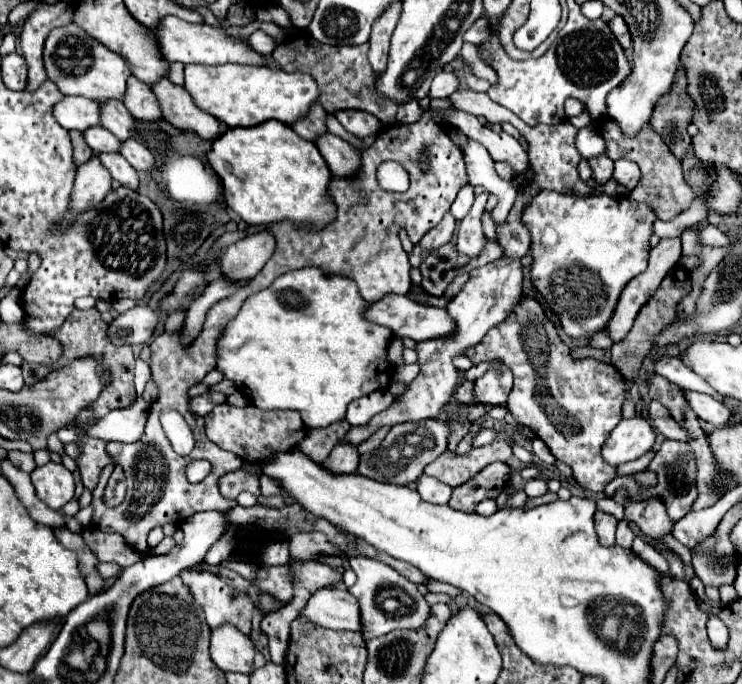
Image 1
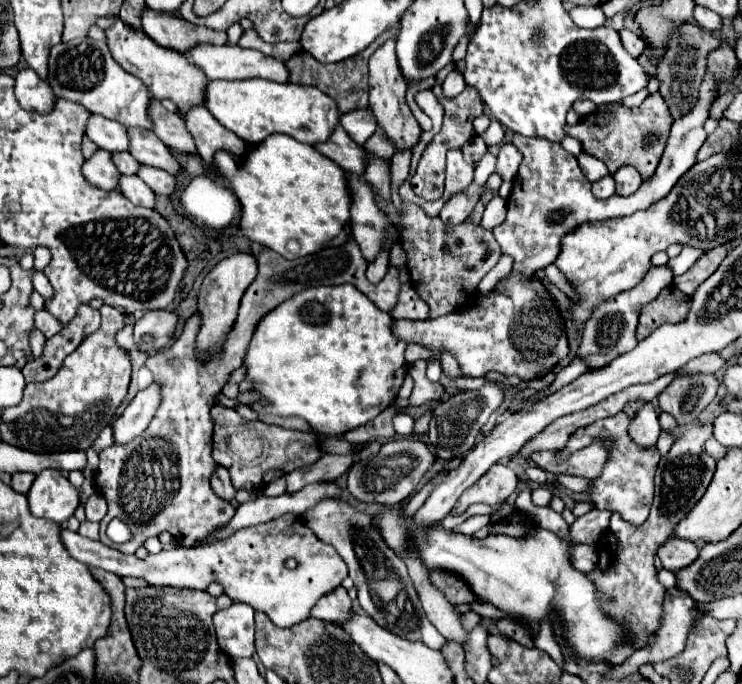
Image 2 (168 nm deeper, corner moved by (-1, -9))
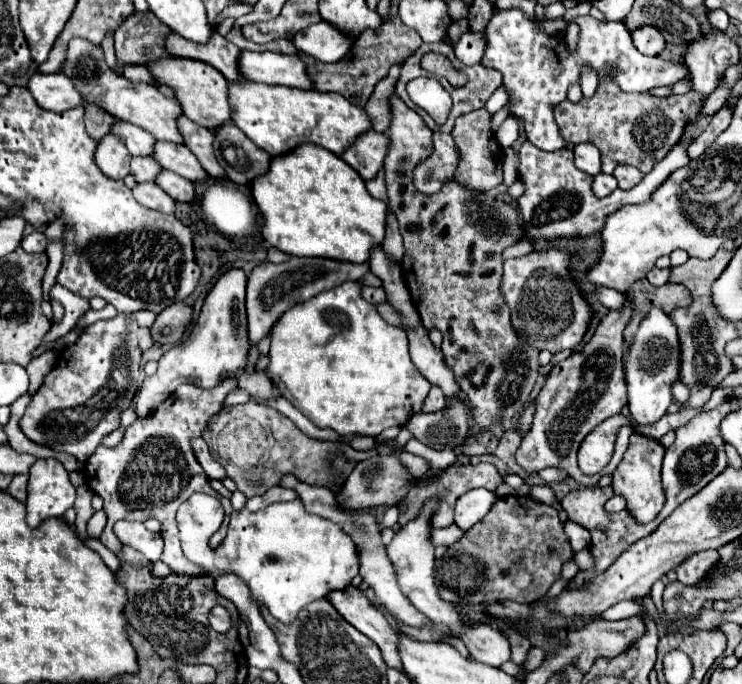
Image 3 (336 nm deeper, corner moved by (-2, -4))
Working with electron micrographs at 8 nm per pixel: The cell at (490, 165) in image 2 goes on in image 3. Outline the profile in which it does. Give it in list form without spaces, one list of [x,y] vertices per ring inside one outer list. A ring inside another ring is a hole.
[[[509,114],[505,118],[505,122],[499,126],[499,130],[495,132],[495,136],[497,136],[497,142],[503,148],[509,148],[519,138],[519,120],[517,120],[517,116]]]

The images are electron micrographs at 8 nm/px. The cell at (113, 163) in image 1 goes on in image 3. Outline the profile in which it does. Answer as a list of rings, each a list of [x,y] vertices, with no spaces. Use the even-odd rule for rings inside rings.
[[[155,182],[137,184],[133,188],[133,196],[139,204],[143,204],[149,210],[157,210],[157,212],[163,212],[163,214],[175,212],[175,200],[167,192],[163,192]]]

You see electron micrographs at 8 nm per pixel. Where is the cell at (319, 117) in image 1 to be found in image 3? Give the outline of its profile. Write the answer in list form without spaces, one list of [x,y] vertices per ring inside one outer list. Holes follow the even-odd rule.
[[[367,132],[355,140],[355,144],[341,156],[351,168],[355,168],[361,178],[371,180],[375,178],[381,168],[385,154],[389,150],[389,134],[387,132]]]

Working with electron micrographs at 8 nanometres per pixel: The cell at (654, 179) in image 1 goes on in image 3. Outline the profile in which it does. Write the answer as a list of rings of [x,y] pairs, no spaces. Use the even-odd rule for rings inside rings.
[[[605,78],[605,82],[599,82],[593,98],[581,98],[575,104],[569,100],[561,102],[555,108],[555,120],[567,142],[591,142],[599,148],[601,172],[611,174],[615,166],[629,164],[647,174],[681,140],[685,126],[697,116],[699,106],[701,96],[693,92],[685,96],[673,94],[669,98],[631,94],[619,90],[613,78]]]

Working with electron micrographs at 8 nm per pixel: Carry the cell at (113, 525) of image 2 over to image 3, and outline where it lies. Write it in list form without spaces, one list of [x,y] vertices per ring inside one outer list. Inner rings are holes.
[[[117,522],[113,530],[123,544],[131,544],[153,562],[159,560],[163,552],[163,540],[159,534],[149,532],[141,522]]]

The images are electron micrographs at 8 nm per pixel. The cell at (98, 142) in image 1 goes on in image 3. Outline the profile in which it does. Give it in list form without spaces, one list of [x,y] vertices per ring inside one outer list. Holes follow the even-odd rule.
[[[145,156],[145,158],[133,158],[131,160],[131,174],[135,176],[137,182],[155,182],[157,174],[163,172],[163,166],[151,158],[151,156]]]

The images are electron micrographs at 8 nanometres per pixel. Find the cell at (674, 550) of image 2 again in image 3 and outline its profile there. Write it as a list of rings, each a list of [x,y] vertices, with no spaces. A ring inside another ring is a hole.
[[[705,550],[699,554],[693,554],[689,560],[685,560],[675,572],[677,572],[677,580],[685,586],[697,586],[697,582],[701,582],[709,570],[713,570],[713,566],[717,564],[717,552],[715,550]]]

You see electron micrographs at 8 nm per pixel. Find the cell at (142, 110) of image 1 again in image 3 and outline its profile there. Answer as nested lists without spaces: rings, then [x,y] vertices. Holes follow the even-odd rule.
[[[181,116],[177,120],[177,124],[179,124],[179,130],[183,134],[185,146],[199,158],[199,162],[203,164],[207,174],[215,180],[225,180],[227,174],[219,166],[219,162],[215,160],[215,154],[213,154],[213,132],[203,128],[203,126],[197,126],[187,116]]]

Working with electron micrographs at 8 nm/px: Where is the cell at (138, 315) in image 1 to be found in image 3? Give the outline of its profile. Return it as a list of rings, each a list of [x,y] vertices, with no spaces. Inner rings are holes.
[[[177,302],[171,304],[169,308],[165,308],[155,324],[151,326],[151,334],[153,340],[157,344],[175,344],[181,340],[185,328],[191,324],[193,320],[193,308],[187,306],[185,302]]]

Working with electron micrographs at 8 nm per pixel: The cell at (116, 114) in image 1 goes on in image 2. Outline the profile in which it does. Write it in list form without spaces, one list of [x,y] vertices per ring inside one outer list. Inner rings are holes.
[[[132,127],[128,129],[128,153],[142,165],[152,165],[152,167],[160,167],[172,175],[178,173],[180,163],[174,159],[172,151],[148,129],[140,129],[140,127]]]

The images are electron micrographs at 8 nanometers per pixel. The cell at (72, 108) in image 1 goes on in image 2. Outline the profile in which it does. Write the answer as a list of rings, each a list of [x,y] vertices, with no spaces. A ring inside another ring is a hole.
[[[90,115],[88,117],[84,135],[106,151],[126,151],[128,149],[126,127],[116,123],[116,121],[104,119],[102,115]]]

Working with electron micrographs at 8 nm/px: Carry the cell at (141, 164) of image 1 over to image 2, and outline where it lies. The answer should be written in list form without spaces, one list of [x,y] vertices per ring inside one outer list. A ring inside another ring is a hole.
[[[140,165],[138,177],[140,177],[156,195],[172,195],[172,191],[174,191],[174,187],[176,187],[176,179],[174,179],[170,173],[166,173],[164,169]]]

